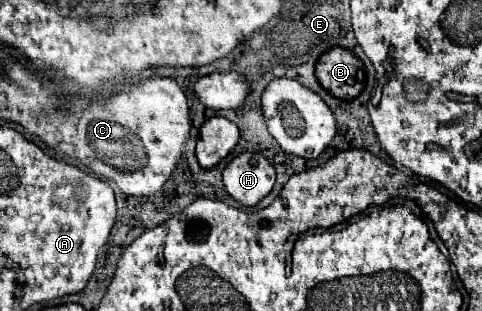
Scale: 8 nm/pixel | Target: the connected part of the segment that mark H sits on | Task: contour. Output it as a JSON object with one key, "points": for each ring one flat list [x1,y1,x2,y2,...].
{"points":[[244,151,226,163,222,177,226,191,238,203,252,207,272,191,276,171,262,153]]}

